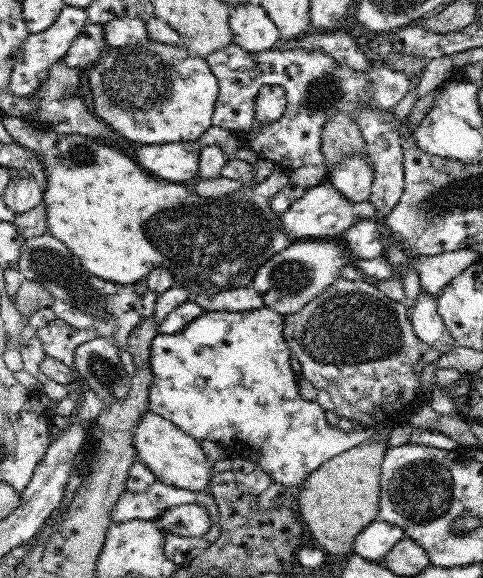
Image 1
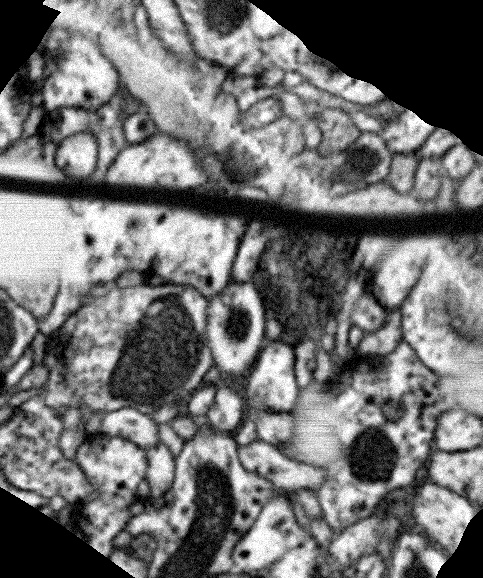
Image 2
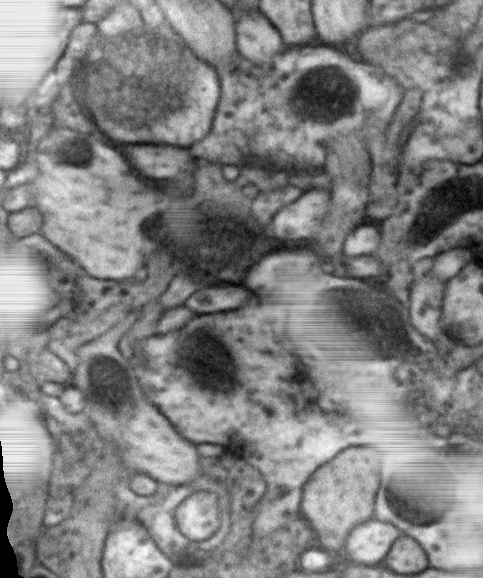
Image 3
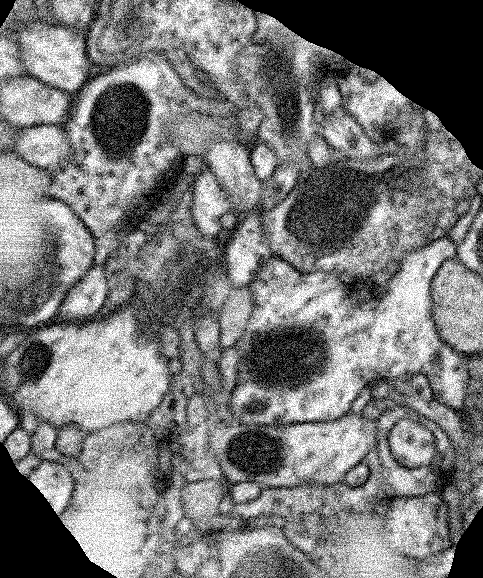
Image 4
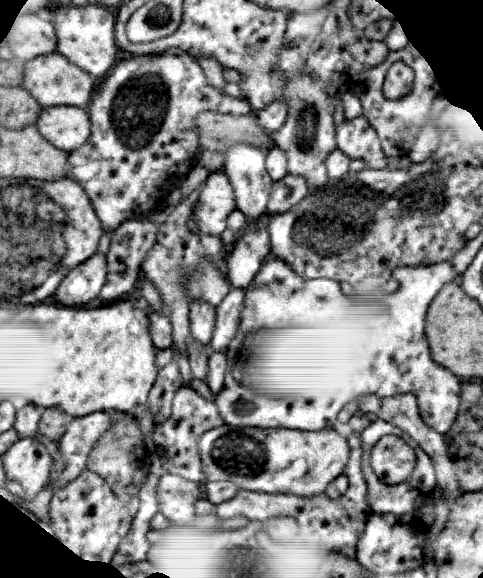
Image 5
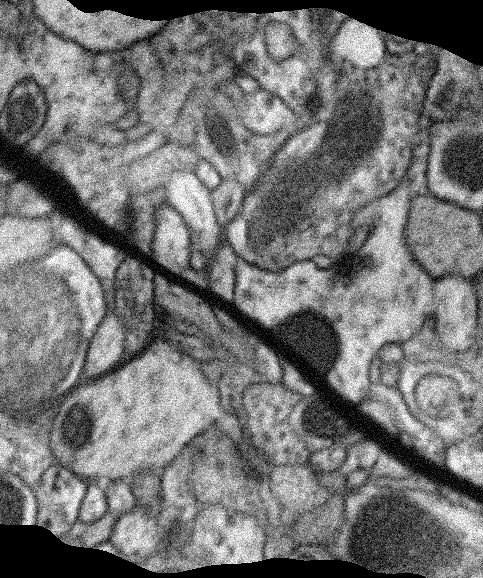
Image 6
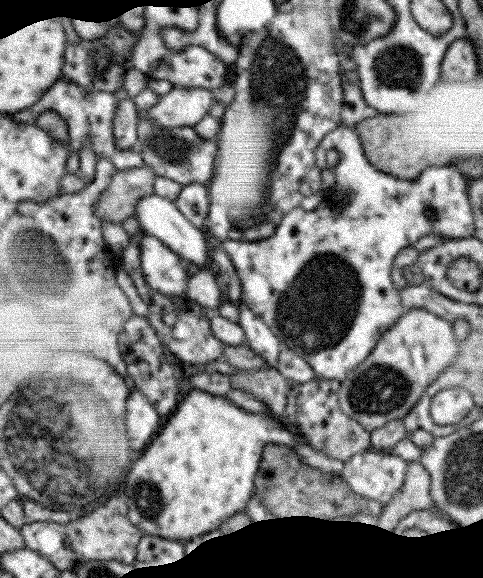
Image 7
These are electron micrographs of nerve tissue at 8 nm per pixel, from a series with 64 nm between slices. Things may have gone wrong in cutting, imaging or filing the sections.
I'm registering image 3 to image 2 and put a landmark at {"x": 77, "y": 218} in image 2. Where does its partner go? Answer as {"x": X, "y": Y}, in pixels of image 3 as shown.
{"x": 289, "y": 464}

